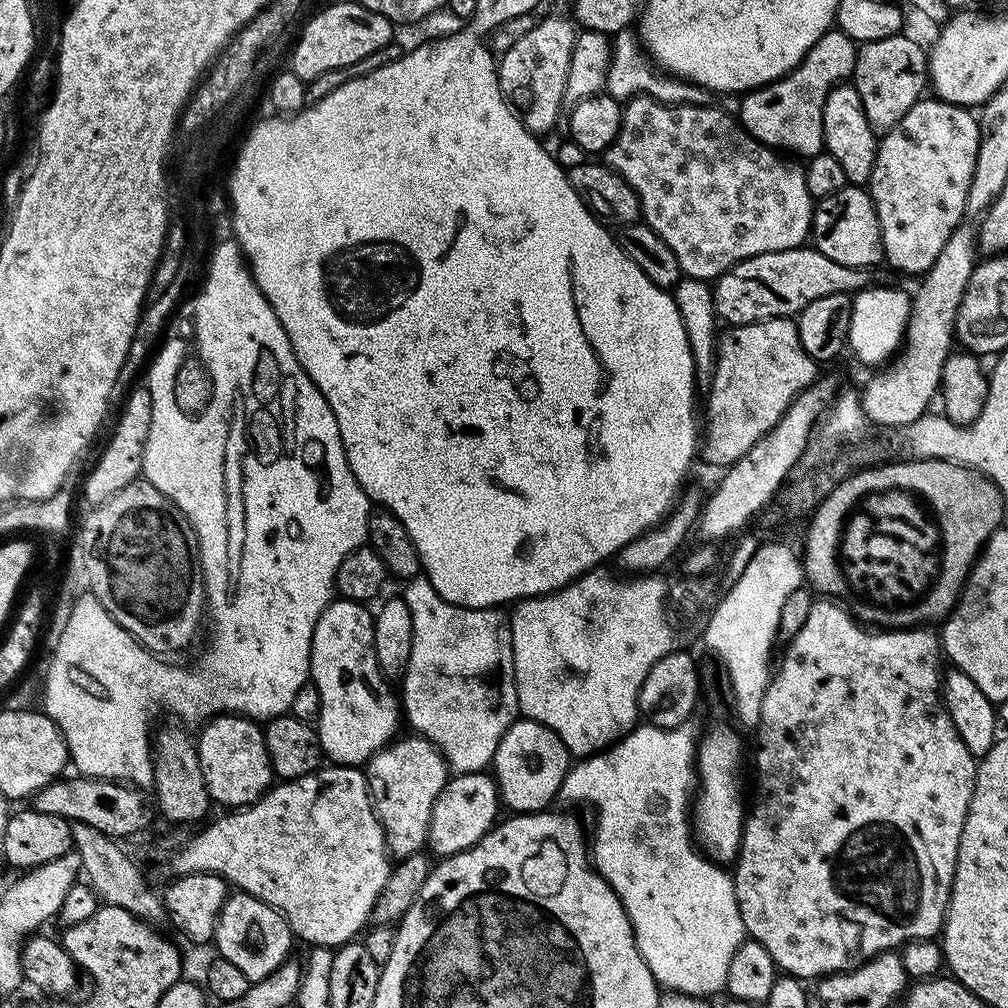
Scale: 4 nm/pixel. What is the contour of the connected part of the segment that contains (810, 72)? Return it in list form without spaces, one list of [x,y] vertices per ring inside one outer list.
[[[828,31],[818,42],[814,42],[806,58],[802,58],[793,72],[788,72],[773,84],[743,93],[738,113],[742,127],[758,143],[793,157],[811,158],[825,151],[822,106],[826,106],[830,90],[851,77],[856,65],[857,47],[856,41],[845,32]]]

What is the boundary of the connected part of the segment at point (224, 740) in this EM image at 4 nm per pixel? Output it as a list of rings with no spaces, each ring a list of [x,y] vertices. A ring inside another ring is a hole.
[[[239,714],[213,716],[199,729],[196,749],[208,796],[228,810],[246,808],[259,800],[274,784],[272,763],[266,750],[264,729],[257,721]],[[204,728],[204,729],[203,729]]]

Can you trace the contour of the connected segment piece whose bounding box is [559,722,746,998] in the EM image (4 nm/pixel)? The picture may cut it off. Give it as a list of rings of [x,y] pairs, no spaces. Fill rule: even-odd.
[[[650,722],[641,723],[626,736],[621,736],[611,748],[597,752],[594,756],[583,757],[580,764],[571,769],[570,775],[562,782],[559,799],[569,800],[572,804],[589,804],[597,808],[600,813],[596,816],[596,833],[590,836],[590,859],[599,872],[600,877],[618,894],[622,906],[632,923],[636,935],[636,945],[650,970],[654,974],[656,983],[676,994],[694,996],[697,998],[712,998],[715,992],[725,991],[726,970],[730,970],[730,958],[734,958],[734,950],[746,939],[744,923],[738,910],[736,888],[732,885],[732,876],[721,865],[711,858],[705,858],[701,849],[694,843],[694,832],[690,827],[690,801],[694,796],[694,785],[697,783],[696,750],[698,747],[698,732],[692,729],[691,723],[679,724],[677,728],[655,728]]]

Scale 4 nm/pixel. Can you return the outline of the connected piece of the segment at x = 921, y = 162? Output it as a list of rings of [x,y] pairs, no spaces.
[[[922,98],[917,104],[910,106],[909,112],[906,113],[906,118],[902,118],[902,122],[898,122],[898,126],[894,126],[890,131],[883,133],[882,139],[876,146],[874,170],[866,185],[867,191],[872,194],[872,201],[878,214],[880,237],[882,238],[882,246],[884,247],[883,259],[886,261],[886,264],[888,260],[890,267],[897,268],[900,272],[909,272],[910,275],[916,276],[915,278],[923,277],[924,273],[932,269],[934,262],[938,258],[938,254],[942,254],[942,246],[946,246],[950,234],[954,234],[956,227],[965,219],[968,211],[970,180],[974,178],[974,164],[978,162],[978,146],[980,145],[980,122],[969,109],[961,108],[959,104],[947,104],[939,98],[928,99]]]

